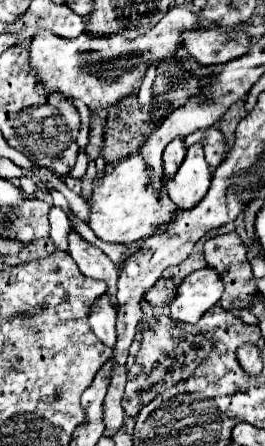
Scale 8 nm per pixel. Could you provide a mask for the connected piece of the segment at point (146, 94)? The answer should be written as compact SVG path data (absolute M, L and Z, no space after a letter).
M156 66L146 72L144 84L140 86L140 92L138 92L138 104L140 106L148 106L152 102L152 80L154 80L154 76L156 76Z

